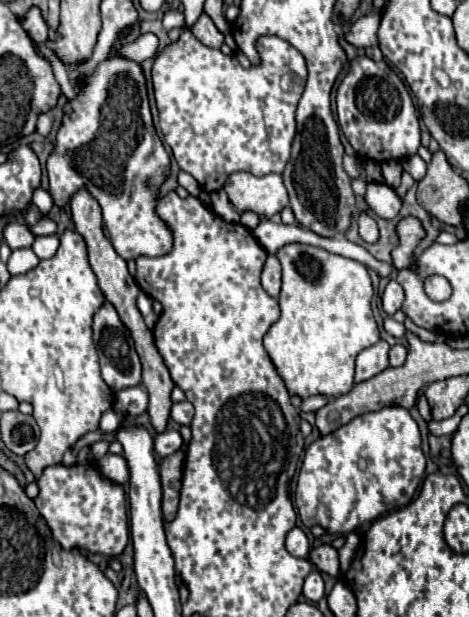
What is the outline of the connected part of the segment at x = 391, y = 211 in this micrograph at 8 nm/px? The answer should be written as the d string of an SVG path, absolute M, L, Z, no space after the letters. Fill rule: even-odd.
M368 183L366 203L378 217L386 219L394 219L402 207L402 199L396 195L392 187L384 183Z

